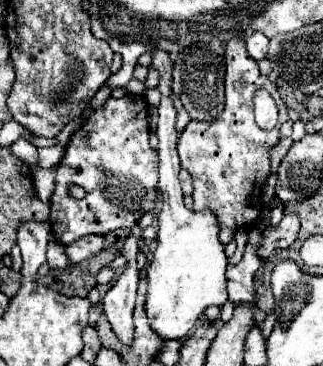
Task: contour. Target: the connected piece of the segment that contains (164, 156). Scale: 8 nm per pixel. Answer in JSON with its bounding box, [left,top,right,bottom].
[146,50,228,340]

